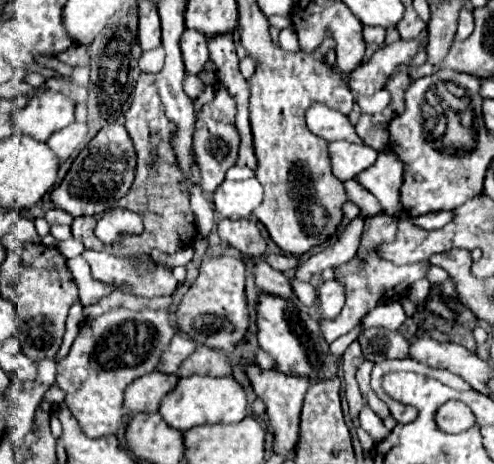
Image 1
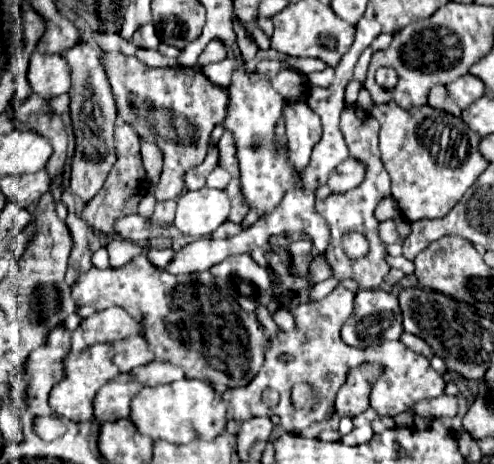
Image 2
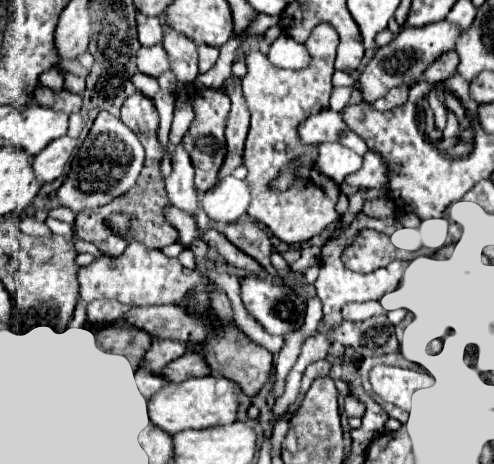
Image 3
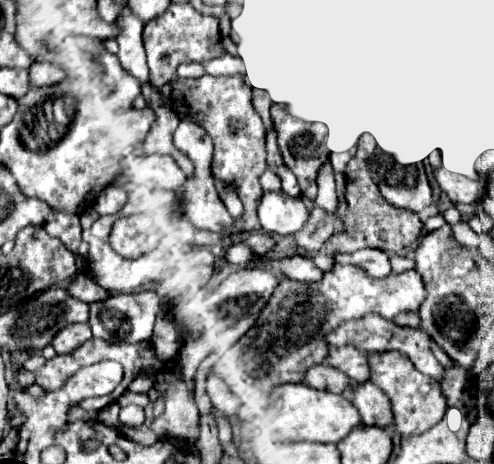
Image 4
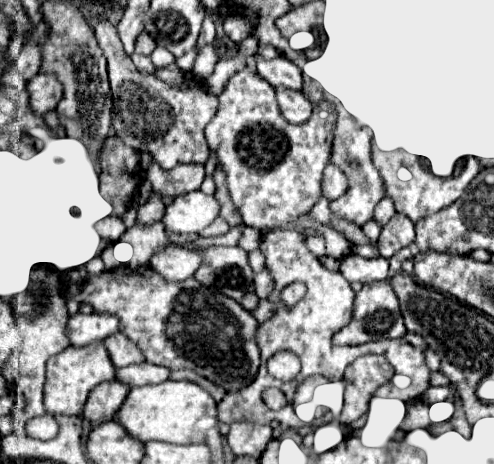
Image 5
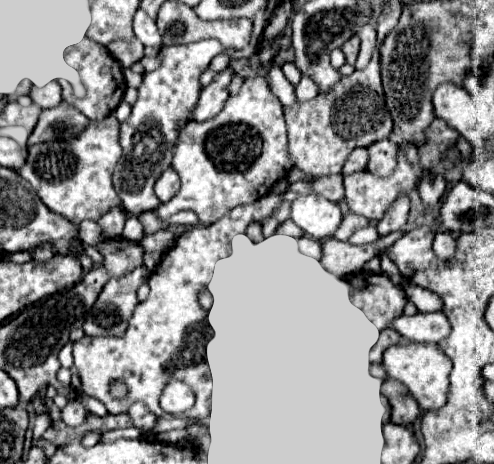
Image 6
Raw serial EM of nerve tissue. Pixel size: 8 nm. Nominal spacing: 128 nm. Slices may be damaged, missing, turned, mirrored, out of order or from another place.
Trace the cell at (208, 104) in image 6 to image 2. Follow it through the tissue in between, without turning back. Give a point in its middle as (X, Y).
(303, 127)

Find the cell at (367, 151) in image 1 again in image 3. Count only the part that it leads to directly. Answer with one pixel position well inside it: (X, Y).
(336, 162)

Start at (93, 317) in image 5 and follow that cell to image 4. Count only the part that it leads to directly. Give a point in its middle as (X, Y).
(370, 334)

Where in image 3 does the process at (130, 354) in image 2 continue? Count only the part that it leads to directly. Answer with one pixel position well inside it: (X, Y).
(162, 352)

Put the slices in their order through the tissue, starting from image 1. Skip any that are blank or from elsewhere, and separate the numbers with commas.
1, 3, 4, 2, 5, 6

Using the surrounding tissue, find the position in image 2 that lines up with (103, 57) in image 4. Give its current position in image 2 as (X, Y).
(392, 48)

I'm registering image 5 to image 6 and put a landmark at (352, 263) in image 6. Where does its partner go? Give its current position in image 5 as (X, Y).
(141, 263)

